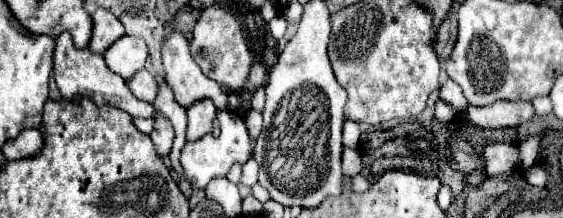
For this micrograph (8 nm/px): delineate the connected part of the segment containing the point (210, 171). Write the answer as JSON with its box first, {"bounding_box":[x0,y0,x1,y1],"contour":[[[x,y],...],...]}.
{"bounding_box":[180,111,252,189],"contour":[[[228,111],[228,113],[218,113],[218,119],[220,119],[220,135],[218,137],[208,135],[194,143],[186,143],[182,149],[180,163],[184,167],[186,179],[190,181],[190,185],[194,189],[204,189],[210,183],[210,179],[214,179],[214,177],[226,177],[234,163],[244,165],[252,157],[250,137],[248,137],[242,117]]]}

